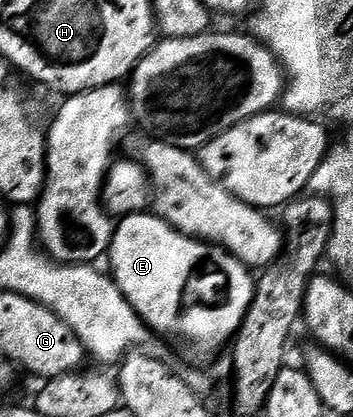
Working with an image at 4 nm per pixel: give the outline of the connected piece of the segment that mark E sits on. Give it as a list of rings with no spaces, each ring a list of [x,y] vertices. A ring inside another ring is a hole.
[[[144,212],[122,217],[116,222],[107,262],[109,261],[110,267],[113,268],[111,276],[117,284],[117,289],[123,291],[131,307],[154,333],[165,339],[178,337],[181,341],[190,341],[191,344],[198,345],[201,349],[217,349],[225,340],[228,342],[241,328],[243,319],[249,310],[251,285],[245,281],[221,281],[221,261],[213,257],[209,261],[209,274],[205,277],[205,286],[197,285],[192,289],[189,284],[192,283],[197,268],[208,259],[209,252],[211,249],[208,244],[192,237],[185,237],[182,233],[172,229],[166,221],[162,221],[160,217]],[[141,228],[150,229],[157,236],[157,241],[137,241],[137,229]]]

